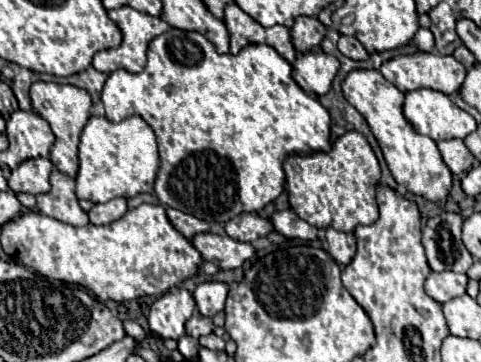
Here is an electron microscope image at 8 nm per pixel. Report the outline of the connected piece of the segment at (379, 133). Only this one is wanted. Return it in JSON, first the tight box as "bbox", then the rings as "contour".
{"bbox":[342,69,452,202],"contour":[[[375,69],[352,70],[342,82],[342,92],[344,92],[344,98],[368,122],[372,134],[376,136],[376,140],[382,148],[384,160],[386,160],[394,180],[400,186],[404,186],[406,190],[410,190],[412,194],[418,194],[426,200],[438,202],[438,200],[446,198],[452,188],[452,172],[442,162],[442,156],[438,154],[436,142],[428,136],[414,132],[412,126],[406,122],[406,118],[402,114],[404,94],[394,84],[390,84],[380,71]]]}

